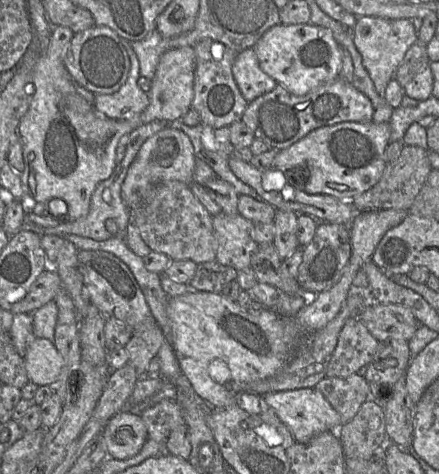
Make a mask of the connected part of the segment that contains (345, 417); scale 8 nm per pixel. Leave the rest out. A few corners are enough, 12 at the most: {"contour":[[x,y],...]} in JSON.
{"contour":[[360,373],[315,388],[349,422],[369,399]]}

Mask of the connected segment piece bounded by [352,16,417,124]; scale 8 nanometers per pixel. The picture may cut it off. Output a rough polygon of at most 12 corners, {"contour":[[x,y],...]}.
{"contour":[[361,16],[352,39],[384,99],[373,122],[389,123],[385,90],[417,42],[410,19]]}

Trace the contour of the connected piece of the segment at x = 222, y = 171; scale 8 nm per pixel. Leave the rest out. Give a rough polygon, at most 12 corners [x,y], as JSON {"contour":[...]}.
{"contour":[[203,123],[168,126],[183,131],[195,157],[209,165],[238,195],[263,201],[229,167],[234,146],[228,127]]}

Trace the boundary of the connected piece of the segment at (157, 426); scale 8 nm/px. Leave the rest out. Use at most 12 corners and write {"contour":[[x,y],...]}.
{"contour":[[176,401],[144,410],[147,440],[167,442],[185,421]]}

